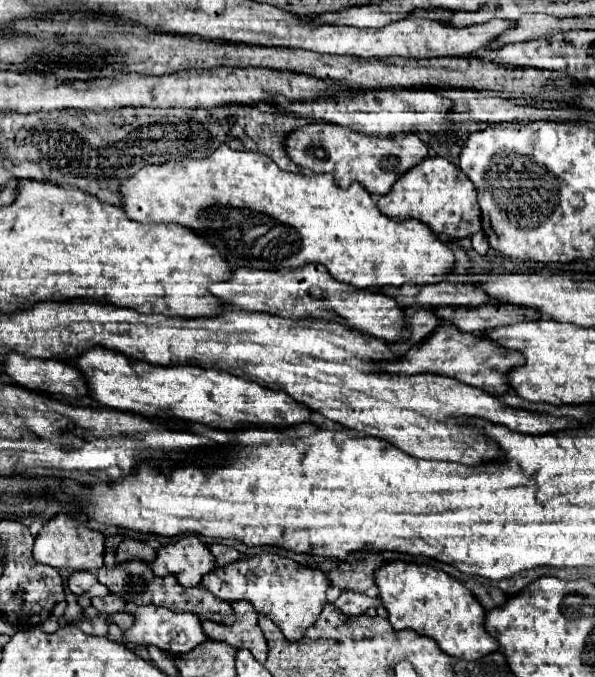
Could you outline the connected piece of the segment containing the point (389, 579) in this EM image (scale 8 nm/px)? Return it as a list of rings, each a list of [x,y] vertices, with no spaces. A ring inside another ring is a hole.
[[[390,562],[374,572],[374,582],[380,590],[380,600],[388,610],[388,620],[396,630],[410,628],[422,636],[434,638],[448,656],[458,660],[478,660],[500,650],[498,640],[484,630],[486,610],[482,604],[464,584],[446,572],[426,564]]]

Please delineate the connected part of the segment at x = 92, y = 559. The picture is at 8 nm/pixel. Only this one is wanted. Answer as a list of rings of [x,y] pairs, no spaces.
[[[58,514],[52,520],[48,520],[44,528],[38,532],[34,542],[34,560],[54,568],[66,568],[70,572],[74,570],[96,572],[104,564],[104,534],[88,528],[82,520],[74,516]]]

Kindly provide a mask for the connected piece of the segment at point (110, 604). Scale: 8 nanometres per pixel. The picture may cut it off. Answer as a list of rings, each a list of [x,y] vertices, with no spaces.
[[[108,594],[104,598],[94,598],[92,600],[92,606],[102,612],[102,614],[114,614],[114,612],[124,612],[124,600],[120,596],[114,596],[114,594]]]

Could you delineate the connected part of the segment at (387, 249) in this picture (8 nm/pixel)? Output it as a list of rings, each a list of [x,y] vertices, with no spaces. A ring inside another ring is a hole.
[[[222,144],[204,160],[176,158],[160,166],[146,166],[120,186],[124,212],[142,224],[182,224],[204,236],[236,268],[278,270],[324,264],[338,280],[356,288],[400,288],[406,282],[424,284],[426,276],[442,276],[454,270],[454,252],[418,220],[398,222],[384,216],[370,194],[352,182],[348,190],[336,186],[330,174],[292,174],[280,170],[268,156],[258,152],[238,152]]]

